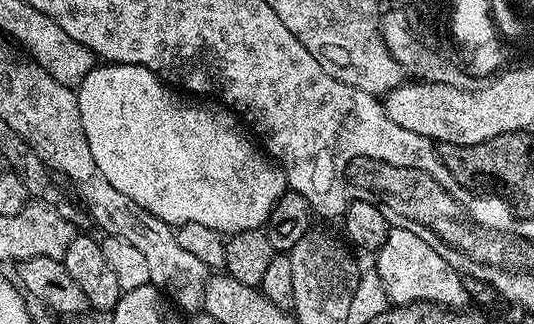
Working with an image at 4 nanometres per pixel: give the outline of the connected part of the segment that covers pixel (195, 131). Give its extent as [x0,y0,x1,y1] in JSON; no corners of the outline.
[75,63,287,235]

